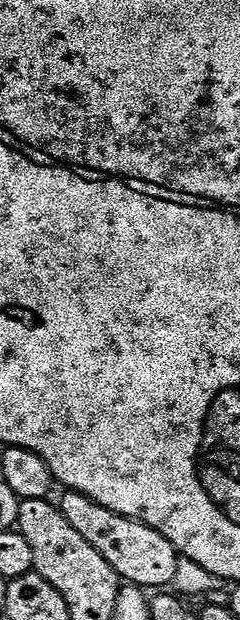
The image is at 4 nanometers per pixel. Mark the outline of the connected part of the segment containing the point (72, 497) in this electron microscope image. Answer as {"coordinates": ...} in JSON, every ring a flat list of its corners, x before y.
{"coordinates":[[66,490,61,494,60,507,64,518,68,518,84,542,88,542,88,546,92,546,92,550,96,550,96,554,100,554,100,558,104,558,104,562,108,562,127,585,143,590,166,590,174,584,180,557,164,534,152,530,152,526,142,520,116,514,79,492]]}

